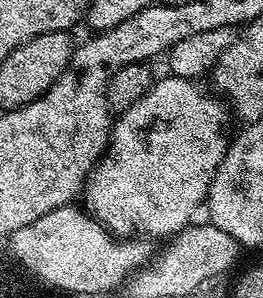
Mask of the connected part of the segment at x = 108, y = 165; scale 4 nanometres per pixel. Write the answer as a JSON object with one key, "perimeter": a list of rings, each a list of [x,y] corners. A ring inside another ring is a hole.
{"perimeter":[[[166,75],[154,82],[149,91],[145,91],[145,95],[141,95],[141,99],[137,99],[137,103],[133,103],[133,107],[129,107],[123,113],[118,114],[117,120],[114,122],[111,131],[111,142],[107,144],[107,152],[99,158],[99,164],[95,166],[94,173],[91,174],[86,186],[85,197],[87,193],[86,204],[89,206],[90,212],[94,214],[98,220],[102,221],[114,236],[120,239],[130,238],[132,235],[147,235],[143,233],[156,233],[159,237],[170,238],[172,235],[180,233],[188,225],[192,224],[194,215],[198,209],[207,200],[207,192],[211,190],[211,180],[215,178],[215,171],[219,164],[223,161],[224,155],[227,153],[229,137],[223,134],[223,107],[219,103],[218,96],[210,97],[207,93],[202,93],[198,89],[194,80],[186,77],[176,77],[174,75]]]}

